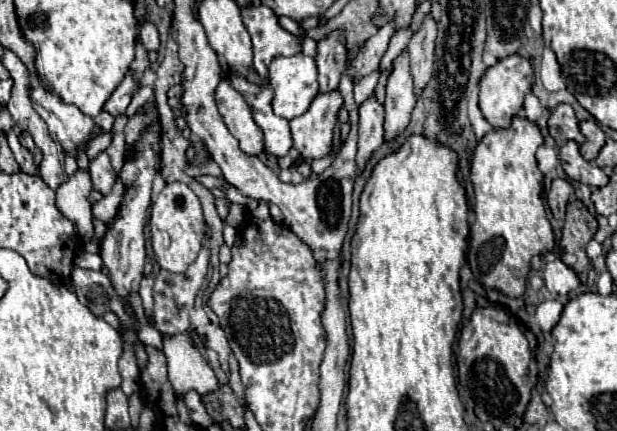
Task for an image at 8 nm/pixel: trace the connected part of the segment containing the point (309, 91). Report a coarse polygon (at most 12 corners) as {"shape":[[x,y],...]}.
{"shape":[[274,57],[274,113],[300,117],[318,95],[312,57]]}

